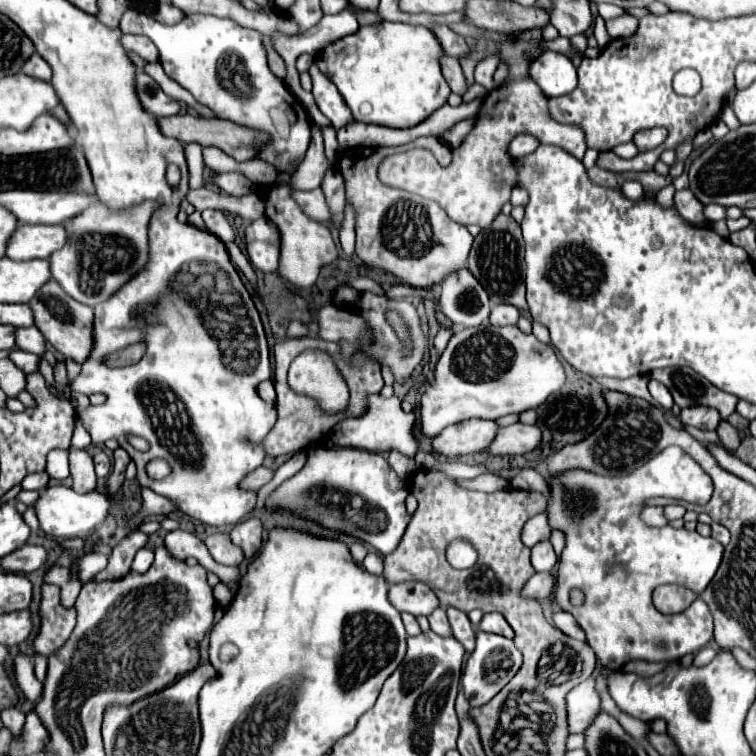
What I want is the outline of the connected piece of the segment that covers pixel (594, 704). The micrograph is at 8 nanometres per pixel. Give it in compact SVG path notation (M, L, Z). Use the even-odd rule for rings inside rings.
M588 679L568 693L568 723L570 733L584 733L586 727L600 713L600 693L596 691L596 679Z

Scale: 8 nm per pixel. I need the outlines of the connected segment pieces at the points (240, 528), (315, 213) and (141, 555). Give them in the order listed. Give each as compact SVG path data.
M250 517L250 519L234 525L234 529L230 531L230 539L238 547L242 547L242 551L248 559L254 557L262 545L262 523L260 523L260 519Z
M312 189L312 191L292 191L292 199L300 205L300 209L314 221L318 223L328 223L330 225L330 211L324 199L322 189Z
M144 547L144 549L140 549L140 551L136 553L134 563L132 563L132 569L134 569L134 571L144 573L144 571L148 571L148 567L152 565L152 561L154 561L154 551Z

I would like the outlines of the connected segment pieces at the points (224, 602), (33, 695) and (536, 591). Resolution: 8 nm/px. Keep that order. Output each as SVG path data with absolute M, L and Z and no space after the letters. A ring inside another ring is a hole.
M218 583L218 585L214 587L214 597L216 597L216 603L218 603L222 609L228 609L228 605L230 605L230 601L232 601L232 595L230 595L230 591L228 591L228 587L226 587L224 583Z
M18 653L14 659L16 665L16 683L20 687L20 691L24 693L24 697L28 701L38 701L38 697L42 695L42 683L36 679L34 675L34 665L32 659L26 653Z
M552 571L536 573L530 577L530 581L524 585L524 597L534 599L554 599L556 593L556 575Z

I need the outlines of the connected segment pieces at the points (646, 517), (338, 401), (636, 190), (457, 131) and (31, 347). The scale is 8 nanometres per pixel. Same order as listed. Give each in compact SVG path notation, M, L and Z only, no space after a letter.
M644 507L640 513L640 519L648 525L648 527L664 527L668 523L668 519L664 517L662 507Z
M324 349L302 351L290 365L288 383L296 393L312 395L324 411L336 413L348 405L346 381Z
M626 181L622 187L622 193L628 195L628 199L632 199L632 201L640 201L644 197L644 191L640 189L640 185L636 181Z
M470 117L470 119L466 119L466 121L460 121L448 135L442 135L440 139L442 139L442 143L446 143L448 147L452 147L452 149L456 149L458 145L460 145L460 141L470 133L470 129L474 127L474 121L476 121L476 117Z
M18 327L14 331L16 337L16 347L34 355L42 355L44 353L44 337L40 335L40 331L36 327Z

